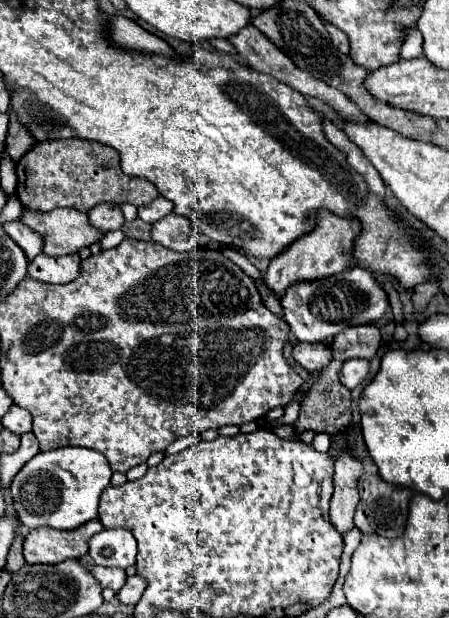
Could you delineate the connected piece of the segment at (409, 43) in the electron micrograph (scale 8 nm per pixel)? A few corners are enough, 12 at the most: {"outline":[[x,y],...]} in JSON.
{"outline":[[408,28],[400,44],[400,60],[422,58],[422,34]]}

